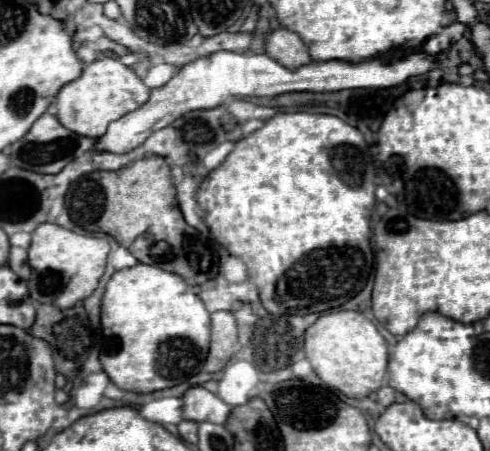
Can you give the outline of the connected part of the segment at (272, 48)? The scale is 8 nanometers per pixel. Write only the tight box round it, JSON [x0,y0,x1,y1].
[265,29,311,69]

